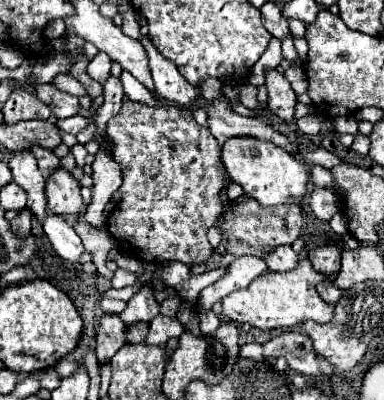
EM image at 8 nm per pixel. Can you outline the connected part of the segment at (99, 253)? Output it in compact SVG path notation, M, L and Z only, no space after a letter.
M83 216L79 217L79 219L74 222L74 225L74 229L81 238L83 247L85 247L85 251L91 253L91 257L93 257L91 261L95 263L97 271L99 271L101 275L105 275L105 277L111 279L113 273L109 273L107 267L105 267L107 253L109 253L111 249L115 249L115 241L113 241L111 233L109 233L107 229L93 229Z

